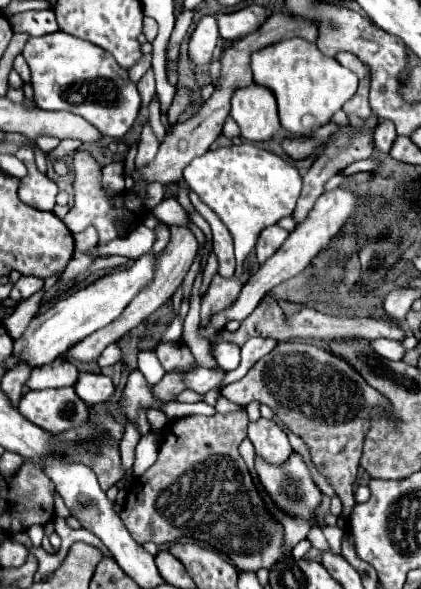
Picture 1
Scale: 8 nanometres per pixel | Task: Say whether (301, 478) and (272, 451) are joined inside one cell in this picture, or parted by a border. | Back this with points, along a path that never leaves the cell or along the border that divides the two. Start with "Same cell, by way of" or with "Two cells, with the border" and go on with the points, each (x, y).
Two cells, with the border (255, 455), (259, 455), (259, 457), (265, 458), (269, 463), (282, 463), (290, 457), (290, 454), (293, 451)

